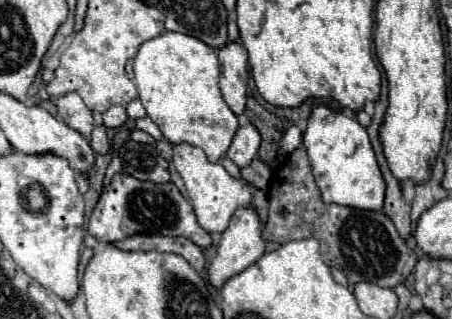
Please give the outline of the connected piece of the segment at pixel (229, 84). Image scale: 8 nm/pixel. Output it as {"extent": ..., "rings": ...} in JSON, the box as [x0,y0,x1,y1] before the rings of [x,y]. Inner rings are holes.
{"extent":[218,43,248,115],"rings":[[[228,43],[218,51],[220,59],[220,89],[222,97],[234,115],[242,115],[246,109],[248,91],[248,55],[240,43]]]}

